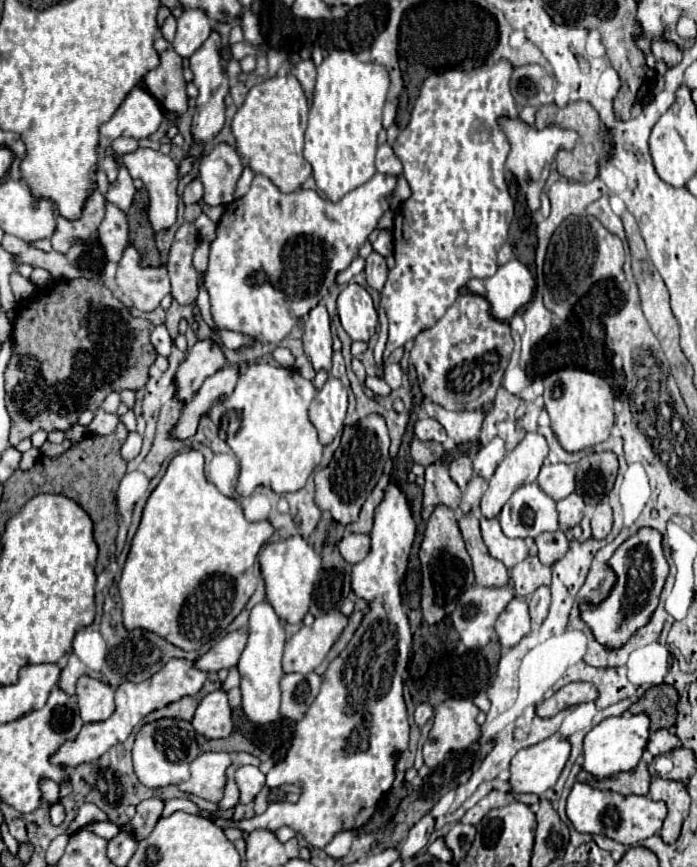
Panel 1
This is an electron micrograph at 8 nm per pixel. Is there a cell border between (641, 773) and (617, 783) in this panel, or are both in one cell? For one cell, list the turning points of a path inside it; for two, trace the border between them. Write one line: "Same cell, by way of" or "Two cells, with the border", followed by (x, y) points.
Same cell, by way of (630, 780)

